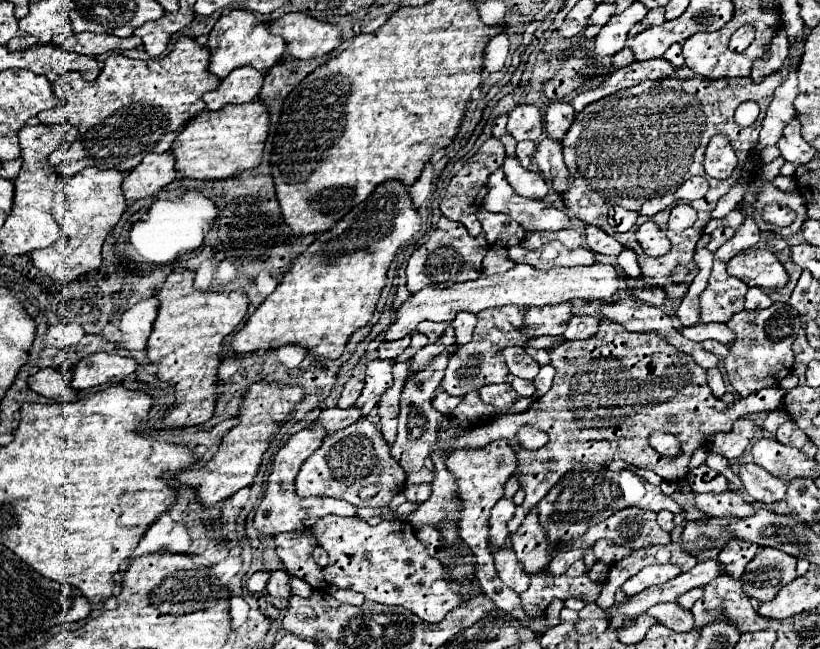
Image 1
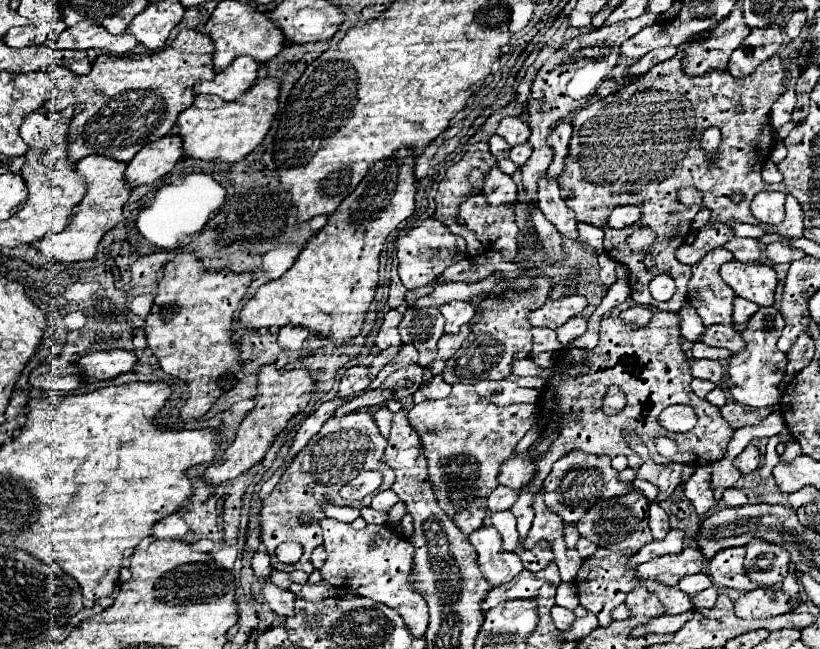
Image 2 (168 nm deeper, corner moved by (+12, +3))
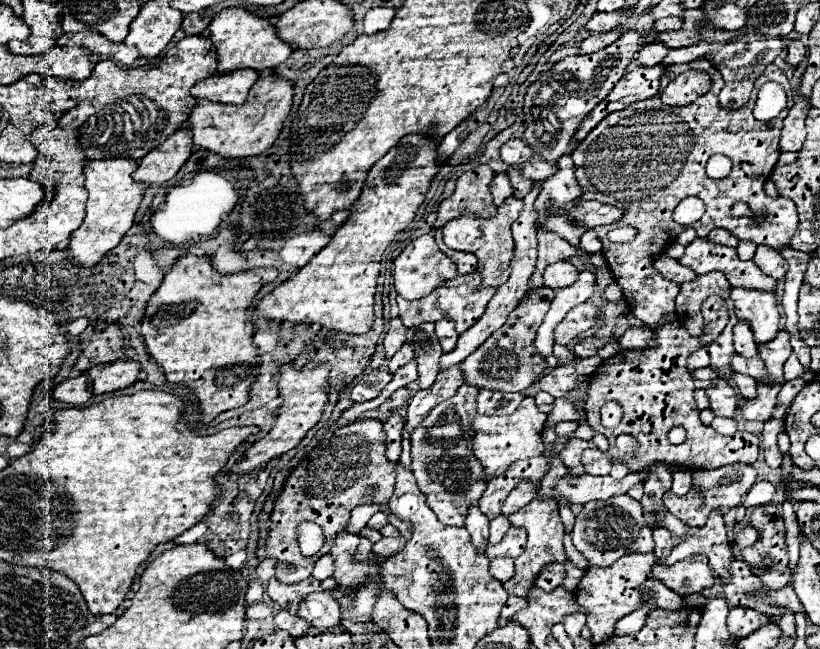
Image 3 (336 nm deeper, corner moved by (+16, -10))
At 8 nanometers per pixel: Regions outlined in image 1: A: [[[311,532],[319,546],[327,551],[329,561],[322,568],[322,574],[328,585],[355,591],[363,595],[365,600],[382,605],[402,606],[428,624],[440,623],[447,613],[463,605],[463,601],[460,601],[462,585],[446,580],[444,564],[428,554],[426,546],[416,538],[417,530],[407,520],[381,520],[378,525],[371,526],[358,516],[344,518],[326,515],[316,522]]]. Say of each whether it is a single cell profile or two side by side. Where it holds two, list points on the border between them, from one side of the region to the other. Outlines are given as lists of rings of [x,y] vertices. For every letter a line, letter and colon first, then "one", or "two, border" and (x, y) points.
A: one

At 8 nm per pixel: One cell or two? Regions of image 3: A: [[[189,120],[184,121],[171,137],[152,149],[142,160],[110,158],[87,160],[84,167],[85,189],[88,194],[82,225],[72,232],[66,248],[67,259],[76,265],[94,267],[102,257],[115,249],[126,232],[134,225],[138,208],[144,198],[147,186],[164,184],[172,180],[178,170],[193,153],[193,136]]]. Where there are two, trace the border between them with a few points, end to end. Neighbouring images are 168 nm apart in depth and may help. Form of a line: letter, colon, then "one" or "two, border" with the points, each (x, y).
A: two, border (140, 160), (131, 176), (135, 180), (140, 180), (147, 185)

